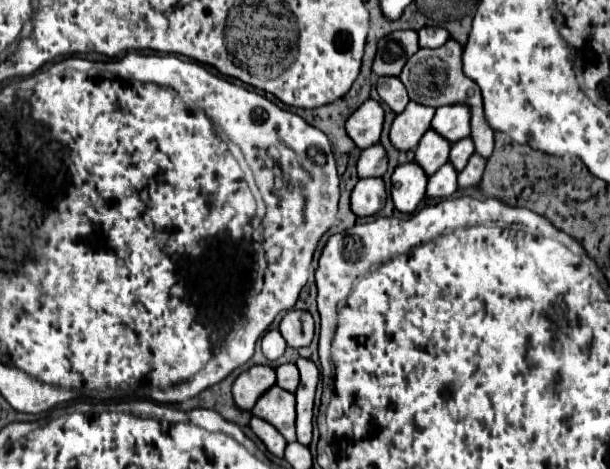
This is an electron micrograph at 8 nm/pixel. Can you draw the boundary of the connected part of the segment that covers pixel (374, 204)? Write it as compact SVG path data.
M382 178L378 180L358 180L356 188L352 190L350 208L358 218L374 216L386 202L386 188Z

